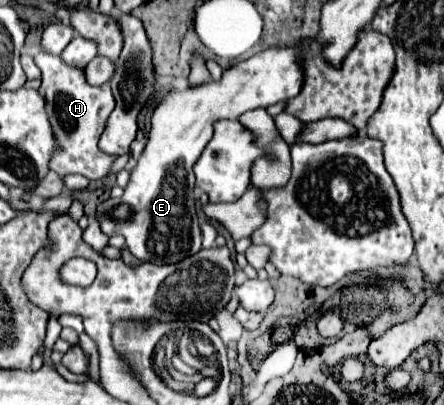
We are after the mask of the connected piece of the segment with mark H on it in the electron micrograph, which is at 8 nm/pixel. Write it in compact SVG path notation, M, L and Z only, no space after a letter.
M40 51L34 57L34 63L42 71L40 95L46 99L46 111L48 111L50 123L54 127L56 139L62 147L60 153L54 153L50 169L56 171L60 177L78 173L92 181L104 179L106 175L110 175L112 165L116 161L116 157L106 155L98 147L98 141L106 129L106 119L114 109L114 97L112 97L110 83L104 83L98 87L88 85L88 81L84 81L82 69L64 65L64 61L60 61L60 57L44 53L44 51Z

